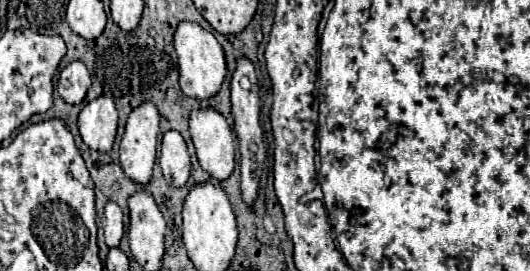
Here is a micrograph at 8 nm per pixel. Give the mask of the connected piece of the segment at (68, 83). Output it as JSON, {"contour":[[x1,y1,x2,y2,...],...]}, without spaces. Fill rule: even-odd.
{"contour":[[75,60,61,70,57,92,65,102,69,102,69,104,83,102,89,88,91,88,91,76,83,62]]}

